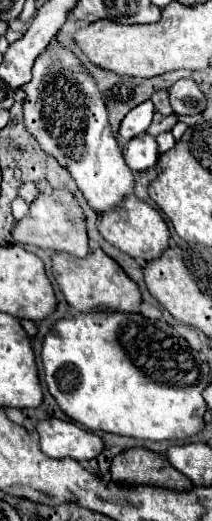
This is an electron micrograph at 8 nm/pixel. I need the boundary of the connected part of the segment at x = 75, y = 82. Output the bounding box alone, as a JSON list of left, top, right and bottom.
[24,44,134,214]

